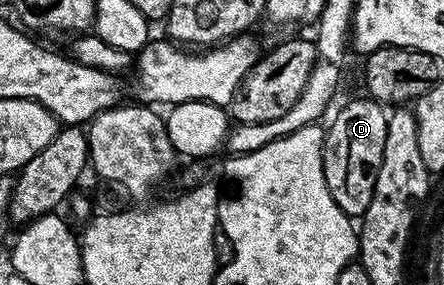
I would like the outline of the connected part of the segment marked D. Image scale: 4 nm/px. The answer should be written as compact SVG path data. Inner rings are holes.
M362 98L351 100L334 117L333 124L325 131L325 145L321 149L327 189L335 205L350 217L364 216L367 205L371 205L379 165L383 165L383 145L387 145L386 108L373 98Z

